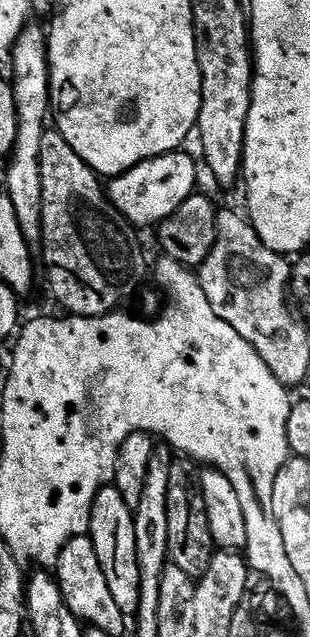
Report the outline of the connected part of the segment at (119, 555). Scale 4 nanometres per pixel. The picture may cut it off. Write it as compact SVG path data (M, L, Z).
M113 486L101 489L93 502L89 535L97 550L97 562L101 562L101 570L105 570L105 582L109 582L109 590L121 614L125 618L134 617L141 602L141 568L137 566L135 518L133 509Z

